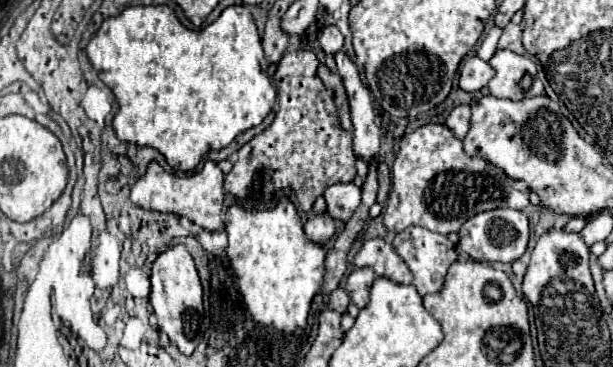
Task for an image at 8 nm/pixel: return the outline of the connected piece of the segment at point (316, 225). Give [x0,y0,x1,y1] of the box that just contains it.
[304,211,336,241]

